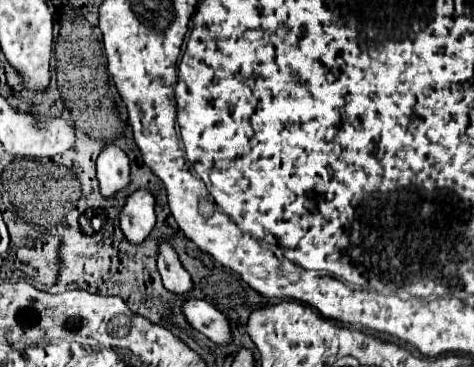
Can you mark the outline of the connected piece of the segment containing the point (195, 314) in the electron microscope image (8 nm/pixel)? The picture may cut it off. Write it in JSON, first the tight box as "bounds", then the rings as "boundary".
{"bounds":[181,298,231,344],"boundary":[[[187,298],[181,304],[181,312],[185,314],[187,322],[195,330],[205,334],[213,342],[223,344],[223,342],[231,340],[231,328],[229,328],[227,316],[221,314],[213,304],[199,300],[199,298]]]}

